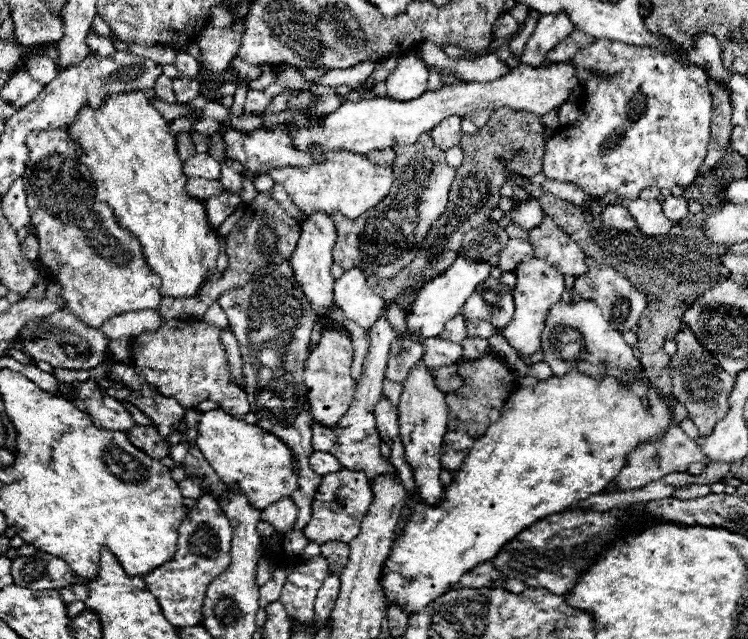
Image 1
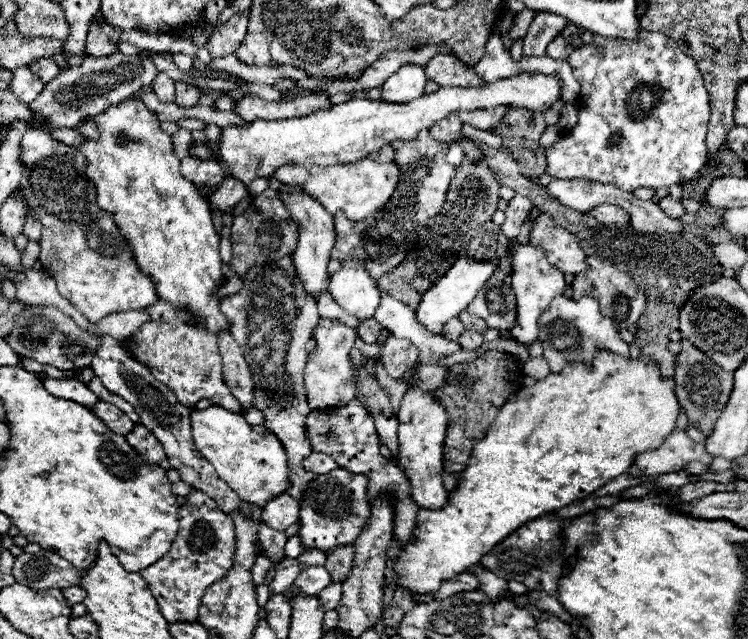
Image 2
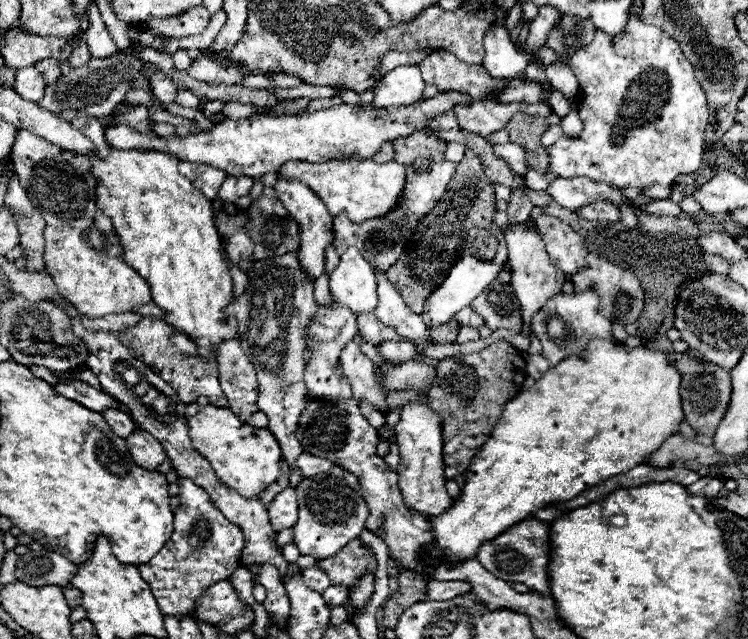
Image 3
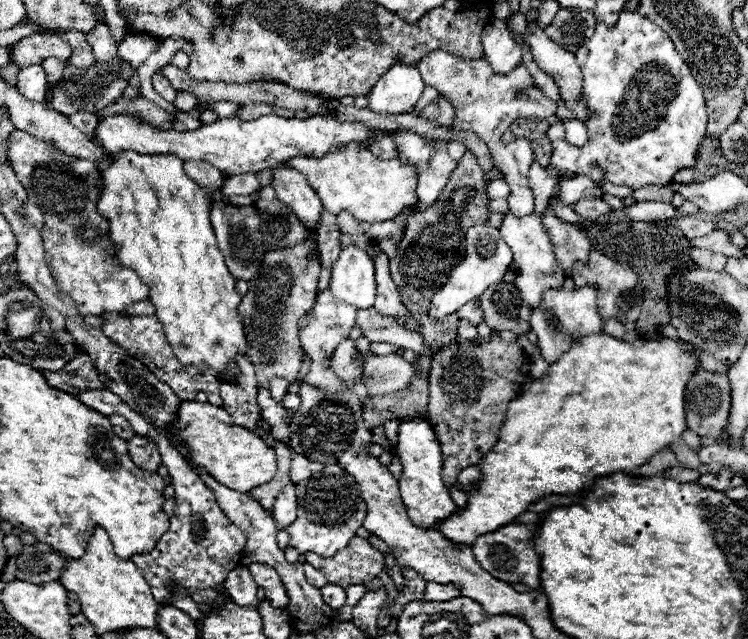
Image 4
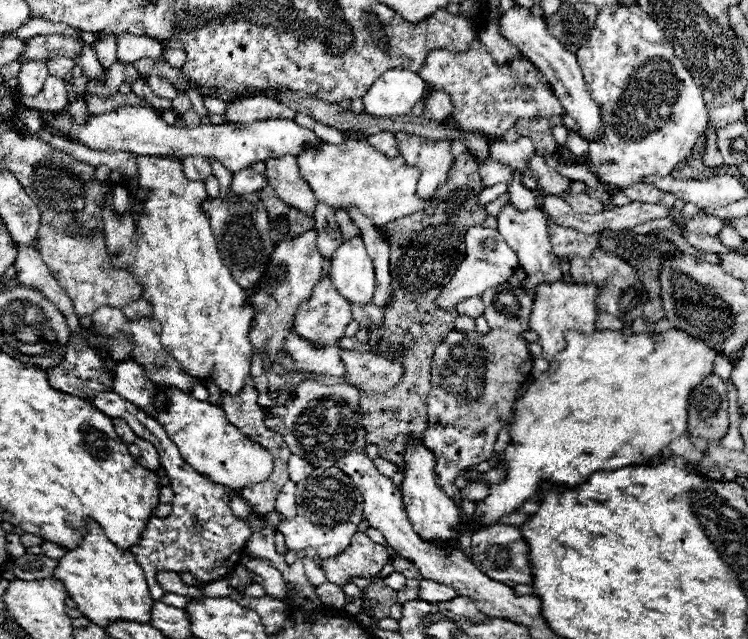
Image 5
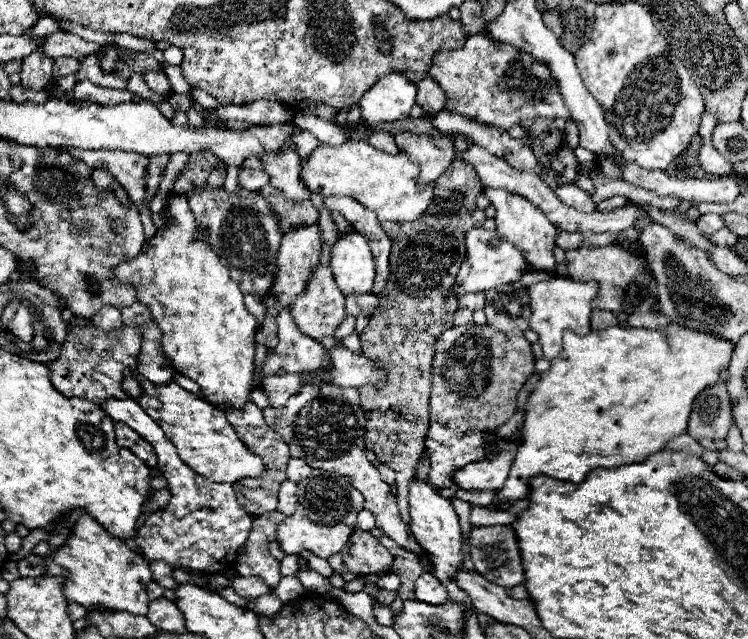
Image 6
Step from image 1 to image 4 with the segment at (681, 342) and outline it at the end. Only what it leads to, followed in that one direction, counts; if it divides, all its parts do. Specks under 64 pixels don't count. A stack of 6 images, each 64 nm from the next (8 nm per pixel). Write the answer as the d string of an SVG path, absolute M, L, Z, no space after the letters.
M700 370L686 388L686 424L698 436L714 438L724 432L730 416L730 380L726 374Z

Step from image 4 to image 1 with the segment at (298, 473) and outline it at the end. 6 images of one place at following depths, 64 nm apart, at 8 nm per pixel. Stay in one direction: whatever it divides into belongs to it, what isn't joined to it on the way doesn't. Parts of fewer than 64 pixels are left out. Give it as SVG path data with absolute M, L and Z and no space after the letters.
M314 452L312 456L310 456L310 468L316 472L316 474L320 474L320 476L324 476L324 474L328 474L328 472L336 472L336 470L340 470L342 466L340 466L340 462L332 456L332 454L328 454L328 452Z

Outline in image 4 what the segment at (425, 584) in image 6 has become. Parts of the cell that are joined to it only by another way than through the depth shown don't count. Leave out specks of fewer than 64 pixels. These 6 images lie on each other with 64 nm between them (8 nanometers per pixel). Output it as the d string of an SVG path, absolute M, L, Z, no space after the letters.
M428 582L424 590L424 600L452 600L460 596L460 590L452 584L438 584L438 582Z

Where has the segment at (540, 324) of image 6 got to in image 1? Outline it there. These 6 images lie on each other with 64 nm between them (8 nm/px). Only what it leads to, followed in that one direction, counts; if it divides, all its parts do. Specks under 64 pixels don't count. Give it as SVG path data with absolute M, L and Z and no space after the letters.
M560 300L550 308L542 332L542 352L544 360L550 364L556 376L562 376L572 368L580 368L590 376L604 376L606 372L622 374L622 370L630 366L640 368L640 360L632 354L632 348L624 342L618 330L612 330L612 326L604 320L600 308L592 300Z

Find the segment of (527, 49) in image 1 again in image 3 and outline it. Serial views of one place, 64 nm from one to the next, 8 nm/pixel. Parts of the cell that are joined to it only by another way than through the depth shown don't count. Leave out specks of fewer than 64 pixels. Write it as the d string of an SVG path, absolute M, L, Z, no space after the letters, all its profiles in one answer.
M540 6L536 18L530 24L530 34L528 34L528 40L526 40L526 46L532 52L538 52L538 48L546 42L548 32L554 28L558 18L560 18L560 14L554 6Z

